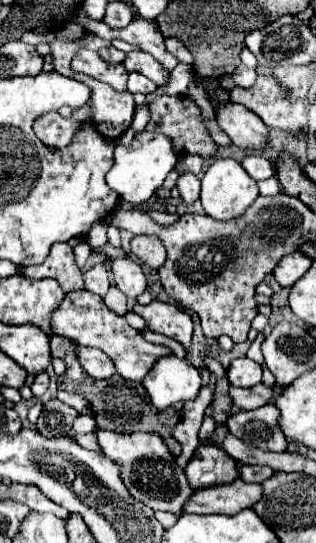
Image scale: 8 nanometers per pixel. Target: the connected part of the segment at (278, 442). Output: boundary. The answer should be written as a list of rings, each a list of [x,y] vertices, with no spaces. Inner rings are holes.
[[[274,404],[260,406],[252,412],[236,412],[226,420],[228,430],[242,442],[266,452],[284,452],[286,438],[278,428],[278,408]]]

